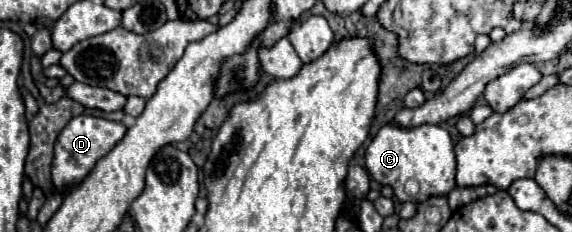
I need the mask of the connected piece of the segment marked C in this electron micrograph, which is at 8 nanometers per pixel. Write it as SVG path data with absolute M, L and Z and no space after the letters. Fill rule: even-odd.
M394 121L380 127L376 137L366 149L366 169L368 173L382 185L390 185L398 201L422 203L434 195L448 195L450 189L456 187L456 155L454 145L446 129L438 125L420 125L420 127L400 127ZM406 179L416 179L420 183L420 191L416 197L406 195L404 183Z

